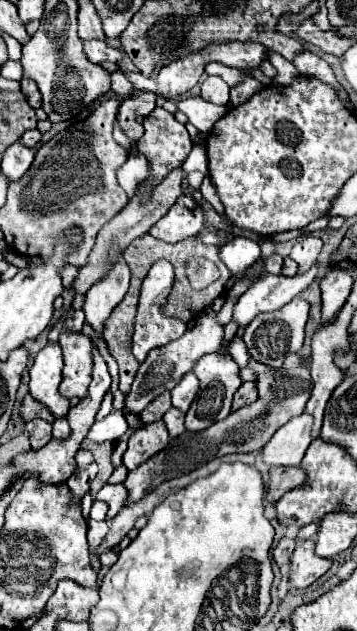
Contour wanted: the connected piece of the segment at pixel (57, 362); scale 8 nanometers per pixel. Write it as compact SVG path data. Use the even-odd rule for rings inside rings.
M48 343L40 349L32 369L30 369L30 393L34 399L42 401L56 417L68 413L70 403L66 397L60 395L58 387L62 381L64 357L60 343Z

